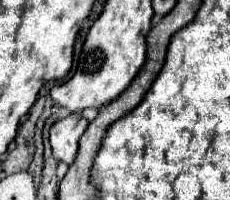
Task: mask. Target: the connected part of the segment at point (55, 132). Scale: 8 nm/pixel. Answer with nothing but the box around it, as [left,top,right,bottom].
[49,115,89,165]

